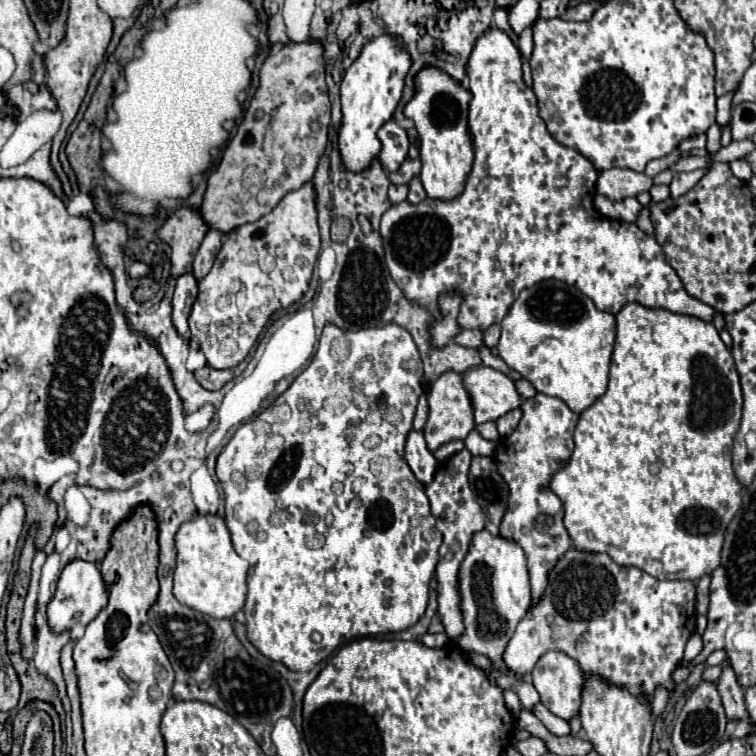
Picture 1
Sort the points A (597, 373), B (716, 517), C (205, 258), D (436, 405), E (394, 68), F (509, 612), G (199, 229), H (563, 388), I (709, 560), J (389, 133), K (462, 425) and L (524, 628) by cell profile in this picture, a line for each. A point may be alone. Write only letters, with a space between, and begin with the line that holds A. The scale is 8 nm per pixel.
A H
B I
C
D K
E
F
G
J
L

